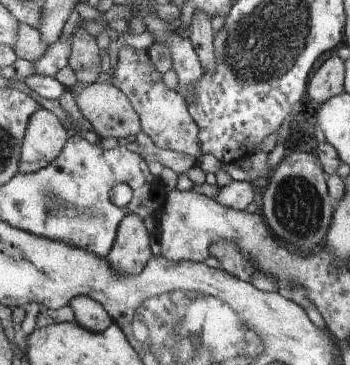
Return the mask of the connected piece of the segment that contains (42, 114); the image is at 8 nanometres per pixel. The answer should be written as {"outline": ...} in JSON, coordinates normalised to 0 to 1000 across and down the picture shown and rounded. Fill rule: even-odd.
{"outline":[[[120,290],[80,326],[63,389],[57,474],[103,474],[143,455],[194,397],[194,364],[154,310]]]}

